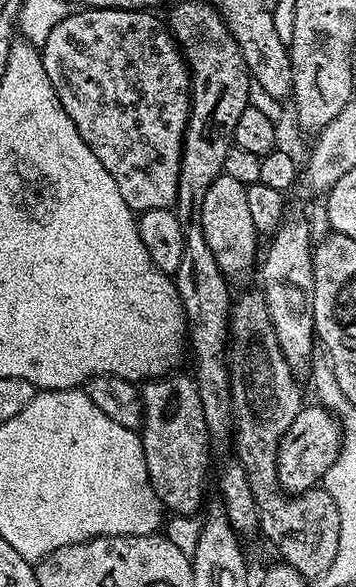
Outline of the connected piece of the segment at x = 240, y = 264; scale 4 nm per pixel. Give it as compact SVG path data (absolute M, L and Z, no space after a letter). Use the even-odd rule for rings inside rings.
M219 174L204 196L201 212L201 226L205 240L222 272L228 276L248 271L254 260L257 261L256 248L260 232L255 228L252 218L249 189L227 174Z

